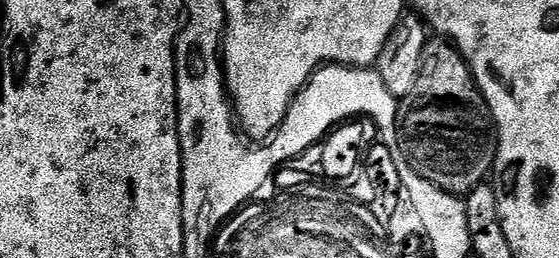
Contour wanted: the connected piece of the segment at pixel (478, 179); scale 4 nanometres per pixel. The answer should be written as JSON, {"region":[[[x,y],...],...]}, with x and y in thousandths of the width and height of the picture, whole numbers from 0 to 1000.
{"region":[[[775,143],[762,163],[742,345],[735,345],[735,360],[716,388],[710,422],[710,535],[714,585],[717,570],[719,593],[732,616],[748,616],[753,632],[766,616],[796,616],[798,678],[773,682],[775,709],[794,740],[825,748],[837,725],[855,725],[859,709],[869,705],[871,682],[880,667],[882,628],[889,616],[889,477],[882,465],[878,422],[835,236],[801,147]]]}

